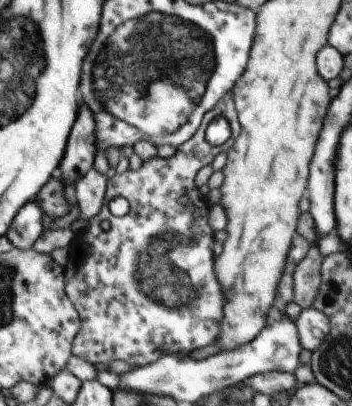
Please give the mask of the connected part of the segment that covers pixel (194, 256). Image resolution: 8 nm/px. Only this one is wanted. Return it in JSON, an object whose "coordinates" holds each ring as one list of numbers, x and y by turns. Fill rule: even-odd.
{"coordinates":[[227,93,223,96,222,99,216,103,214,108,211,108,210,111,205,113,202,117,202,123,200,128,194,133,194,136,177,146,177,151,170,156,169,158,160,158,158,155,153,156,152,158,146,159,138,170,128,169,122,174,116,173,111,179,107,182,106,189,106,198,104,199,104,204,100,209,100,212,87,220,86,226,81,229,77,235,71,240,69,244,70,253,68,255,67,267,68,272,66,272,66,294,70,299,70,302,76,307,78,311,82,326,78,330,78,334,74,337,73,343,75,344,74,351,75,353,84,360,87,360,90,364,106,364,112,362,112,360,124,360,128,362,130,366,134,367,143,367,144,365,153,363,158,359,162,358,164,355,178,355,182,353,185,357,196,357,199,353,200,348,208,346,208,344,216,343,218,340,218,334,220,334,220,324,222,324,222,308,224,308,224,294,222,294,222,286,218,284,216,280,216,272,214,272,214,258,220,256,222,252,222,242,218,242,214,238,214,232,212,228,208,226,208,204,206,200,202,198,202,194,198,192,196,188,196,174,200,168,204,168,204,164,210,164,220,152,232,148,234,141,238,138,240,134,240,124,238,124,238,116,236,116,236,108,234,108,234,102,232,102,232,94],[219,116,223,116,231,126,231,137,220,146,212,146,205,137,205,130,208,128,208,125],[115,196,123,196,128,200,130,204,130,211,123,217,117,217,110,213,108,209,109,199],[194,286,198,286,198,294,194,294]]}

